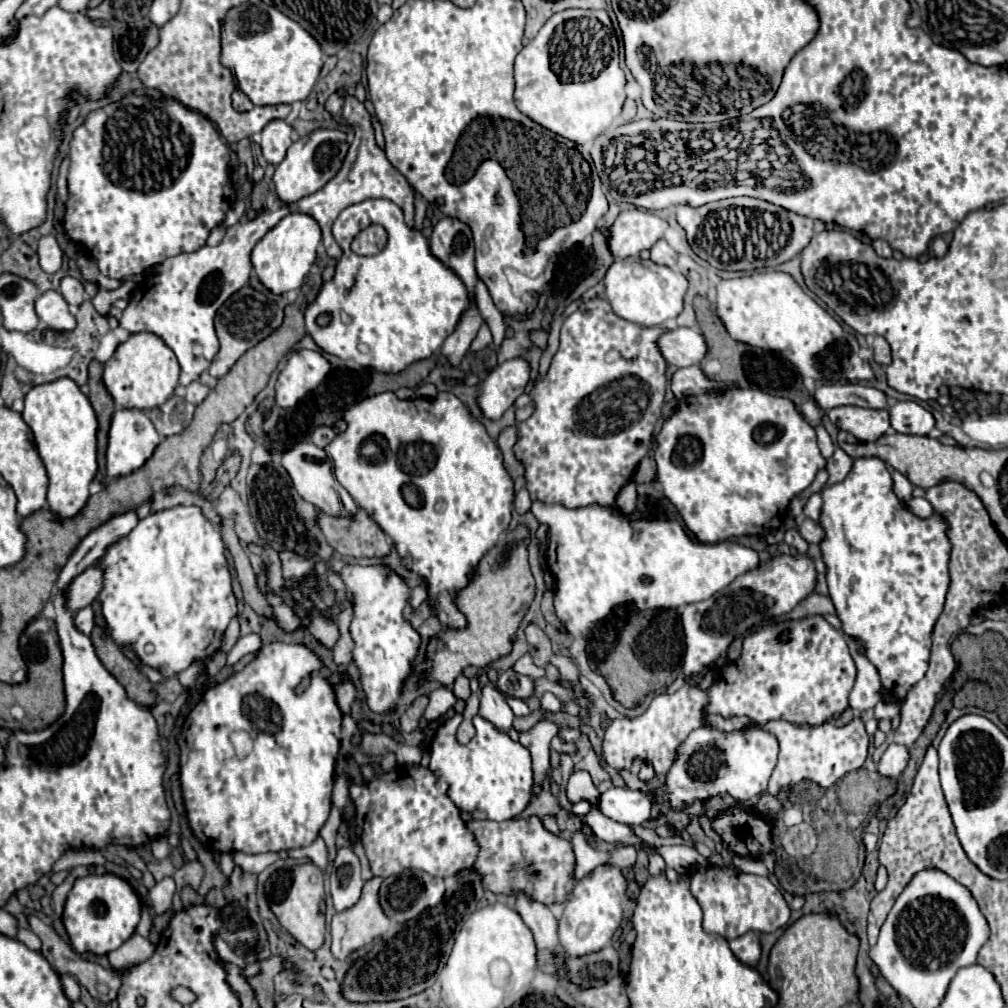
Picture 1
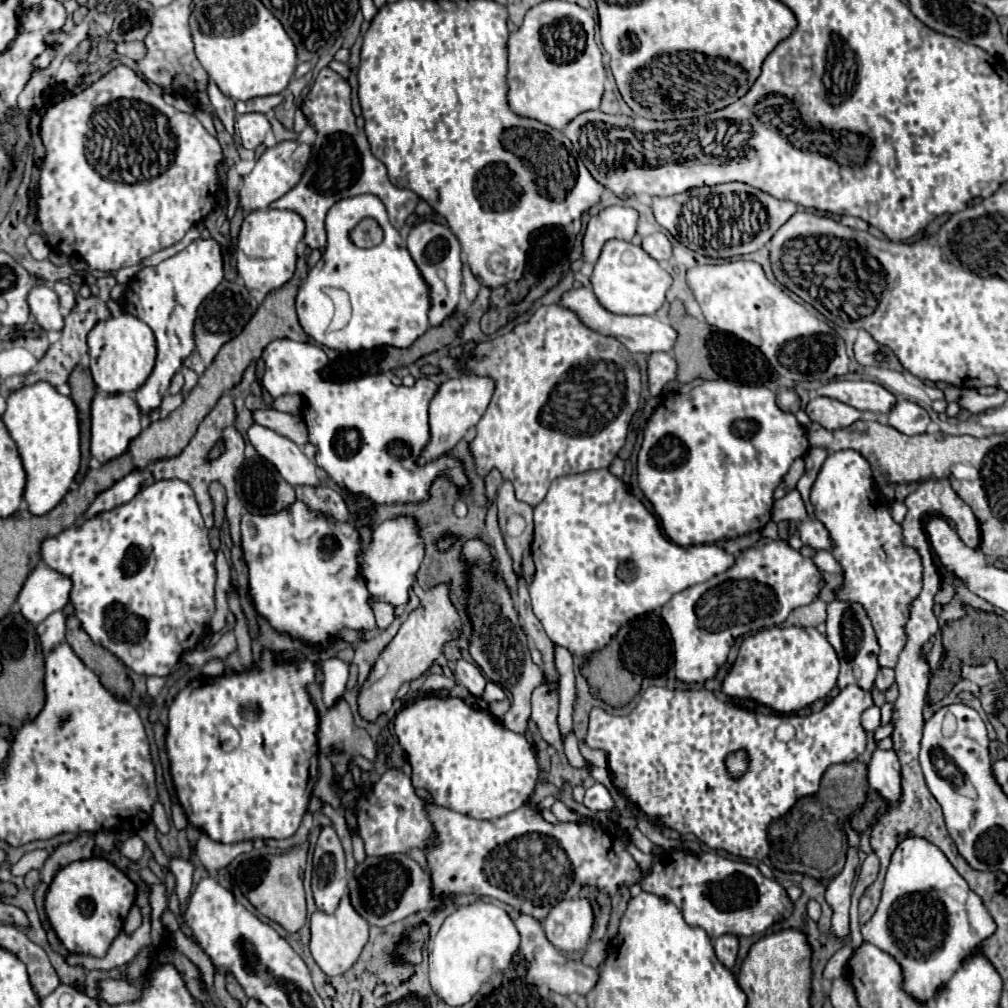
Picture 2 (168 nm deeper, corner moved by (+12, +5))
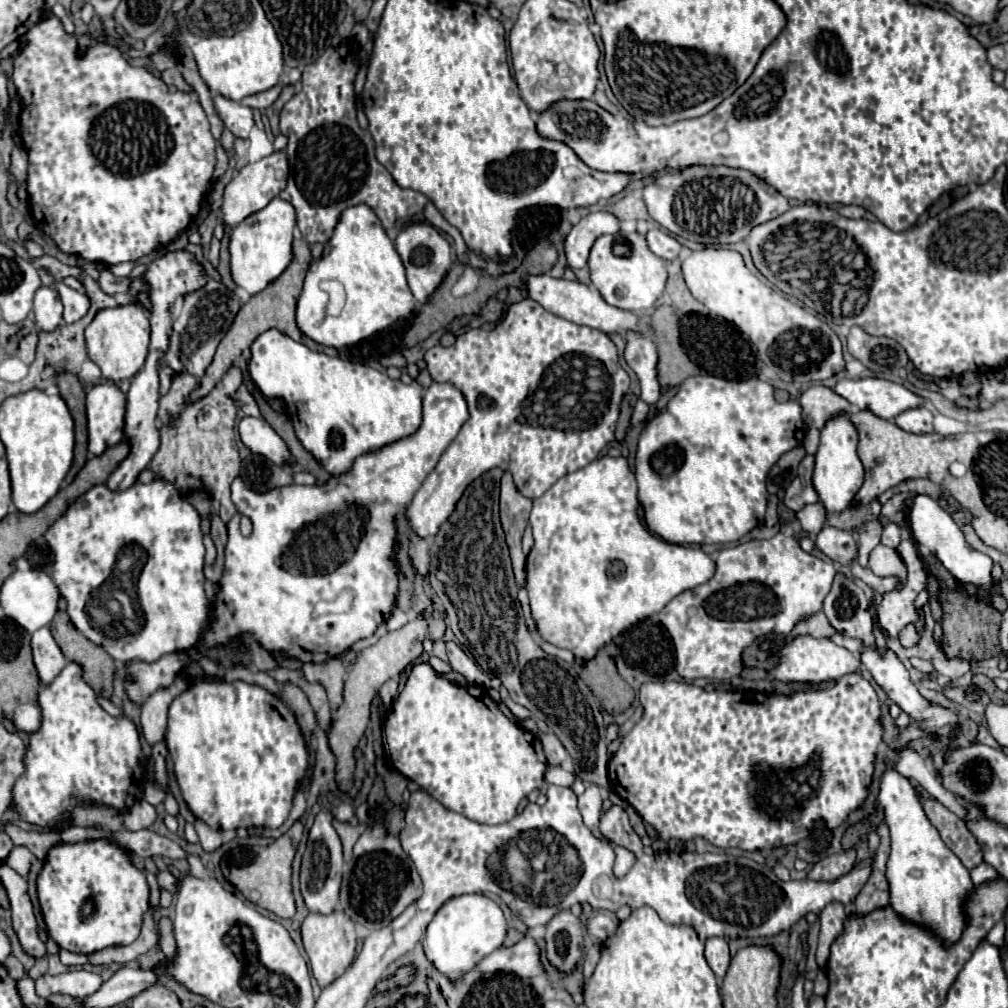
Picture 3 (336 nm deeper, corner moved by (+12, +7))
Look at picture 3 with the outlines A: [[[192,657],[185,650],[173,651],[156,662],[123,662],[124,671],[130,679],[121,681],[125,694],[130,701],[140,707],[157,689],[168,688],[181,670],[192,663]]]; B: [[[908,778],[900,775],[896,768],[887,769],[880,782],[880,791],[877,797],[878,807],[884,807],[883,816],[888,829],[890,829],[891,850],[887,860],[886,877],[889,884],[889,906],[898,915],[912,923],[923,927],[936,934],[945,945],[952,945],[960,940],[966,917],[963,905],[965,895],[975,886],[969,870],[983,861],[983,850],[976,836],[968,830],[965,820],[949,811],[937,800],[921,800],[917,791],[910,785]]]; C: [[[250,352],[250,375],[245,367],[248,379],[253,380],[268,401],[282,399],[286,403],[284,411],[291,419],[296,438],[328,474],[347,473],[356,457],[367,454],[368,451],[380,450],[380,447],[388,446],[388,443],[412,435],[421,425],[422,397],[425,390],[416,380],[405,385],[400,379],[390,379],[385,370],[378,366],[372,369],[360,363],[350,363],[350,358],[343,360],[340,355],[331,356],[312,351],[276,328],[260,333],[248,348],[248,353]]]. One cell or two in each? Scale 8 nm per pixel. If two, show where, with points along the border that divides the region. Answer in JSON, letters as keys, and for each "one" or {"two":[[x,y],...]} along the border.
{"A":"one","B":{"two":[[922,801],[921,807],[925,816],[935,828],[943,843],[969,869]]},"C":"one"}

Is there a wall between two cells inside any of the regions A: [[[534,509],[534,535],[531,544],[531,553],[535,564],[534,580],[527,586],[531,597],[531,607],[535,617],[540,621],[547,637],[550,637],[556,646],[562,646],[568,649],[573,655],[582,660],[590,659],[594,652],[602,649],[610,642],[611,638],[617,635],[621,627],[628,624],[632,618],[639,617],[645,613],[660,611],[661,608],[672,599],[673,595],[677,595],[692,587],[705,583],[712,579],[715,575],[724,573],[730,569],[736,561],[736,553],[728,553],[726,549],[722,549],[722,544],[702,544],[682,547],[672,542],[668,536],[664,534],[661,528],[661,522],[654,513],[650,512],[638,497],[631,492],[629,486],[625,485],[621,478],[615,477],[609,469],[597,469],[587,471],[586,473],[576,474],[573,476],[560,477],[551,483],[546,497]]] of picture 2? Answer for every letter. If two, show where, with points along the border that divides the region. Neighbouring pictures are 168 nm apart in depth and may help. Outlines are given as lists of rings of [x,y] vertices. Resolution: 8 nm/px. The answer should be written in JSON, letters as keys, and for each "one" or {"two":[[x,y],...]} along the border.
{"A":"one"}

